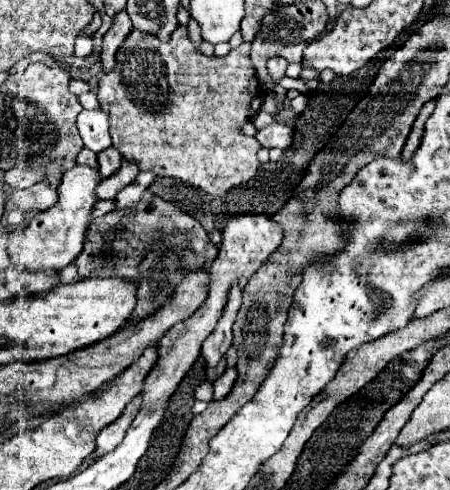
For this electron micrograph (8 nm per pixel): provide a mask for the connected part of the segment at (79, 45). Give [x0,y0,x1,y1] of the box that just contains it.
[75,36,93,58]

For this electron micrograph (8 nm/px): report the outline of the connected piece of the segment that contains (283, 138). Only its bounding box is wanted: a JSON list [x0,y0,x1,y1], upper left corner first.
[257,124,293,150]

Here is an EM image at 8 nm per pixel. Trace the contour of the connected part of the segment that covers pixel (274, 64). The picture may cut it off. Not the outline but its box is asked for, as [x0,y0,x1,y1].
[267,58,287,82]

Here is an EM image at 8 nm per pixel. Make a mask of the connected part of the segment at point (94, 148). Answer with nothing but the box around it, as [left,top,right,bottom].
[77,110,111,154]

